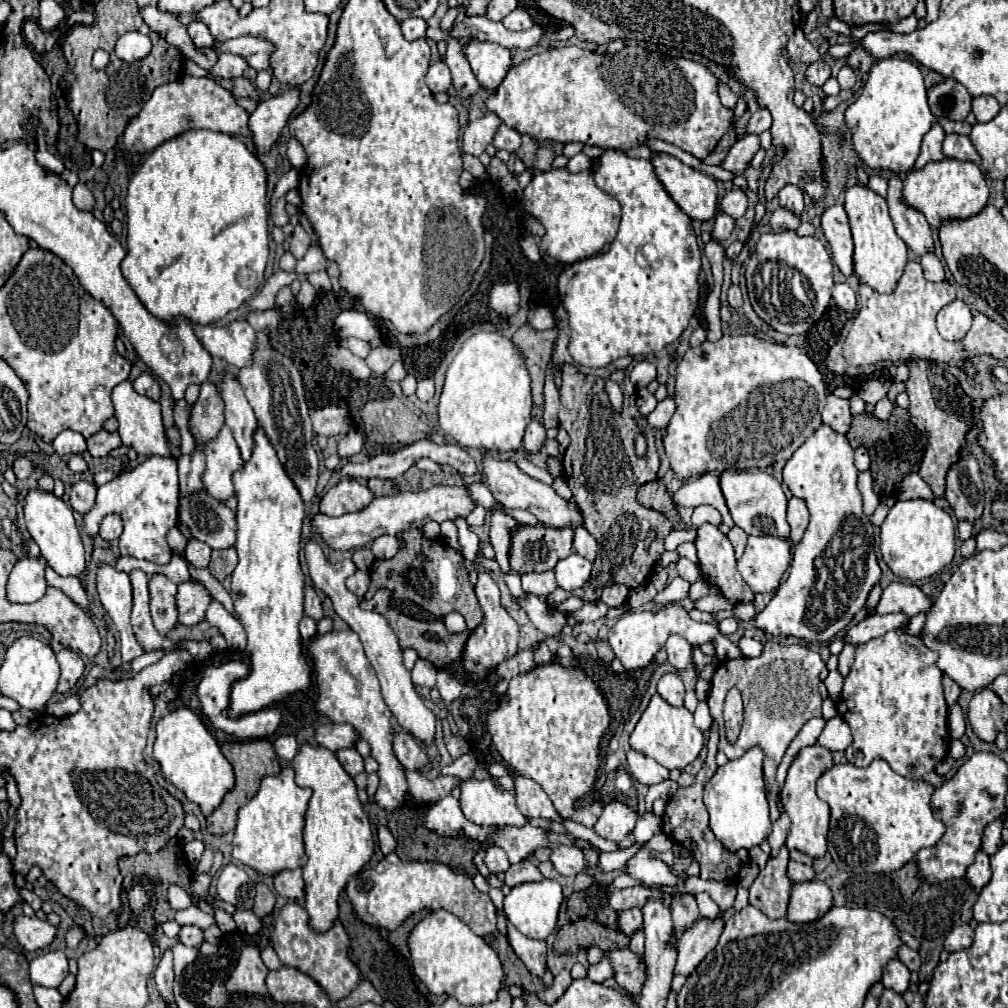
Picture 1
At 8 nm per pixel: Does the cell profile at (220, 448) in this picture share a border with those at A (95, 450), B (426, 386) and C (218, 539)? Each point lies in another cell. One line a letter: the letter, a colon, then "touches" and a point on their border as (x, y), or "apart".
A: apart
B: apart
C: touches (213, 497)

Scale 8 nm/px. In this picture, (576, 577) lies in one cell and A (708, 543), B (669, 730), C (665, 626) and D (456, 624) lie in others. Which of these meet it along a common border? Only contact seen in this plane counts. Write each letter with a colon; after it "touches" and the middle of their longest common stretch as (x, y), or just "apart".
A: apart
B: apart
C: apart
D: apart

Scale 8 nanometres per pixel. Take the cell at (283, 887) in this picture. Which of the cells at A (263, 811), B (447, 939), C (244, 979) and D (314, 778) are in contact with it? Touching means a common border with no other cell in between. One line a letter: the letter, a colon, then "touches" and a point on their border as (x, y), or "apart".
A: touches (287, 868)
B: apart
C: apart
D: touches (304, 884)

